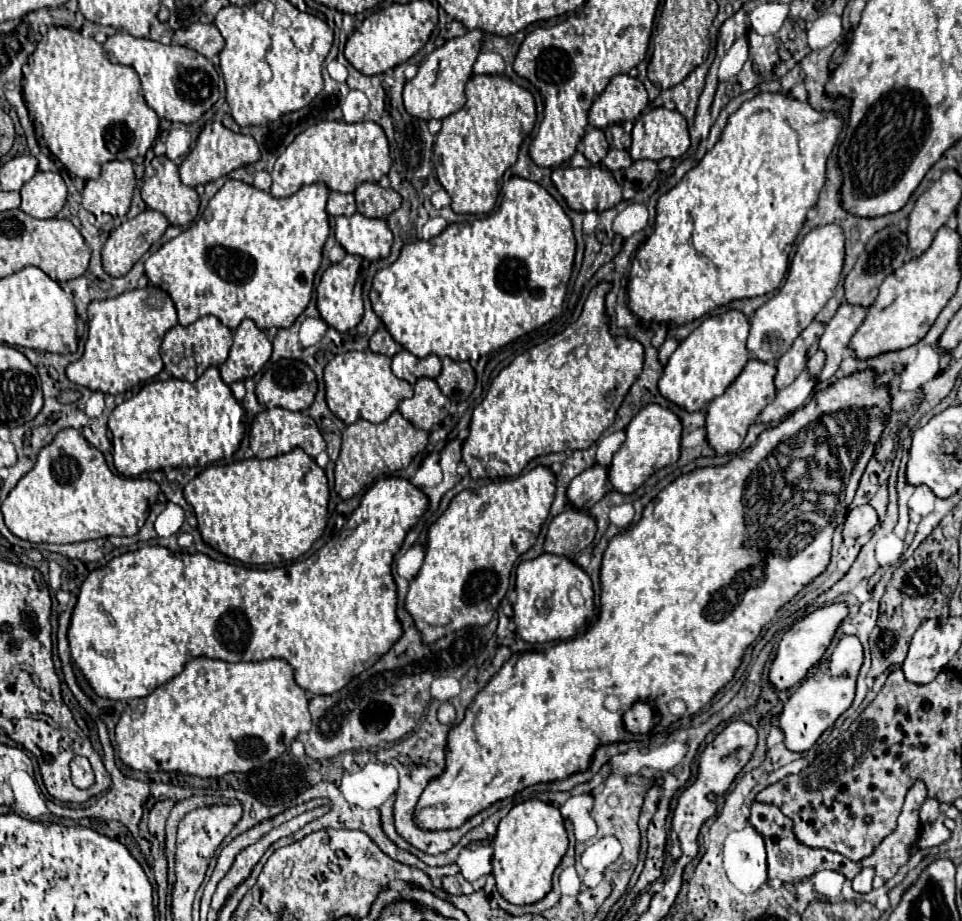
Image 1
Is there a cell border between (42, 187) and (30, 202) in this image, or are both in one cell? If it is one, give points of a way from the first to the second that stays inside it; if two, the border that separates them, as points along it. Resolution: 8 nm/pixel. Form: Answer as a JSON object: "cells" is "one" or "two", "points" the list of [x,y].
{"cells":"one","points":[[35,196]]}

